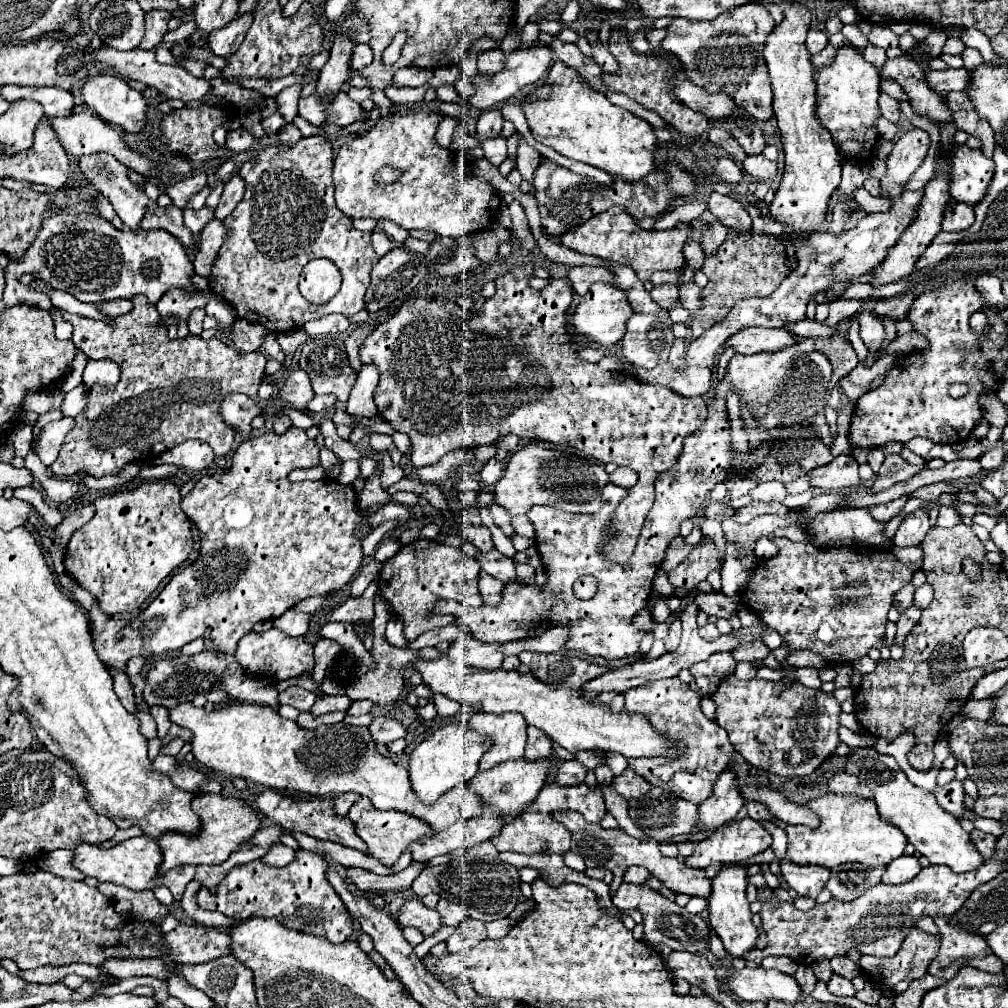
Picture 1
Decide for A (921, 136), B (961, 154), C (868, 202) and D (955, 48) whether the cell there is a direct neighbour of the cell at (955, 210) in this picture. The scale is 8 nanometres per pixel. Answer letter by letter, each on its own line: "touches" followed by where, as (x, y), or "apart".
A: apart
B: touches (962, 201)
C: apart
D: apart

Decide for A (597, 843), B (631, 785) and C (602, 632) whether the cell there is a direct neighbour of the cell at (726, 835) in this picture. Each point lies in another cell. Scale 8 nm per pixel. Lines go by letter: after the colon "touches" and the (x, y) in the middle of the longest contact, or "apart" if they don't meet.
A: touches (692, 866)
B: apart
C: apart

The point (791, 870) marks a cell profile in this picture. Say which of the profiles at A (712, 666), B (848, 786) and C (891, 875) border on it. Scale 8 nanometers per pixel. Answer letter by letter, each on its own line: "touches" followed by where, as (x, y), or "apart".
A: apart
B: apart
C: apart

